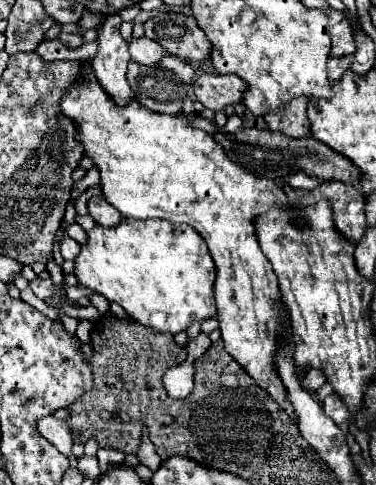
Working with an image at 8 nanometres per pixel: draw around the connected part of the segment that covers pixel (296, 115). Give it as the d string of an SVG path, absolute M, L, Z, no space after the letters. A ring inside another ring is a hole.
M300 96L293 99L288 105L287 110L279 112L277 116L267 114L265 122L269 126L269 130L273 132L283 132L291 138L307 138L311 136L311 122L307 118L308 98Z

